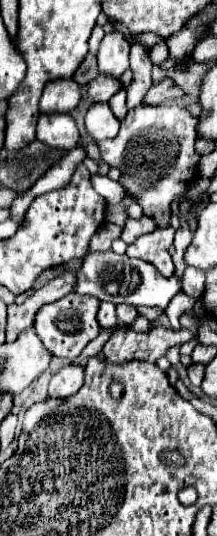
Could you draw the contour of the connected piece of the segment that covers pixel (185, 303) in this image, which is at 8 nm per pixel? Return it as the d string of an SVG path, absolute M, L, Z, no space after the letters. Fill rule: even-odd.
M179 292L177 298L173 298L173 302L169 304L169 308L165 310L165 314L169 316L169 322L171 322L171 328L173 328L173 330L179 330L179 328L181 328L179 316L181 316L181 314L187 314L193 306L195 306L195 298L187 296L185 292Z

